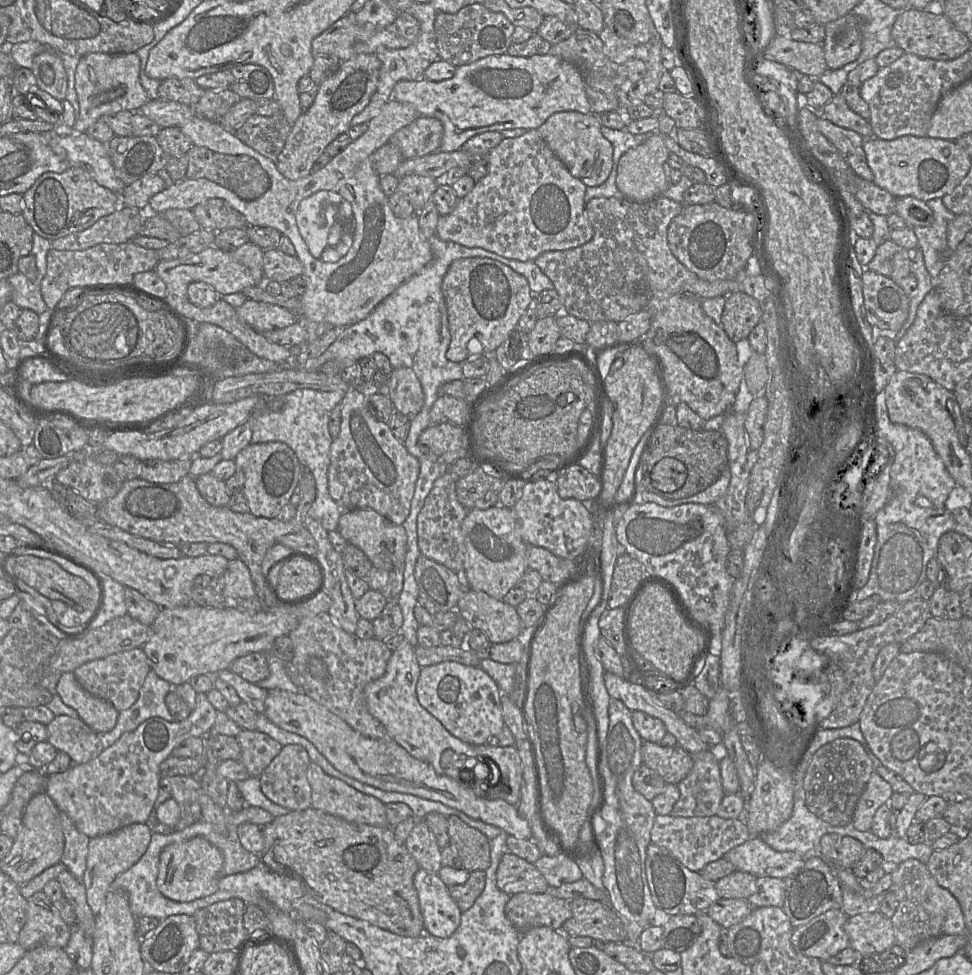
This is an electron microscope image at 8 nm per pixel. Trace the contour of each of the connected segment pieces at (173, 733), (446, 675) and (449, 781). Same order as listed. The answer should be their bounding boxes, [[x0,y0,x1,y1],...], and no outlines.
[[45,693,217,839],[417,661,506,745],[264,690,532,840]]

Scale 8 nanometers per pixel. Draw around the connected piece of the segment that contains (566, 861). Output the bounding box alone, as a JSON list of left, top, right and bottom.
[534,853,584,888]

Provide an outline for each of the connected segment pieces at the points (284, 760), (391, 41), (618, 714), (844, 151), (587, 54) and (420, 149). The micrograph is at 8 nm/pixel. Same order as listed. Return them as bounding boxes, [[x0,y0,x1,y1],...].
[[259,745,312,811],[311,11,419,61],[596,697,656,945],[817,116,874,182],[549,27,621,115],[389,116,443,159]]

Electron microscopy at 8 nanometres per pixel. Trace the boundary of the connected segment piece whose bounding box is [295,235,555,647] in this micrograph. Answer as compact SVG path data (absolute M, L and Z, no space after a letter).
M436 235L429 237L428 242L433 257L422 270L397 287L365 319L339 329L336 340L322 355L307 360L303 365L295 366L304 371L317 372L320 371L325 363L333 361L337 363L340 370L343 370L357 363L361 358L371 357L374 353L379 352L387 356L393 369L400 367L411 368L421 383L424 392L424 405L420 412L411 420L410 431L404 442L407 451L418 459L420 472L411 502L410 513L402 524L407 534L407 553L403 588L397 600L403 614L403 624L400 632L414 647L418 645L417 630L420 626L414 615L414 608L418 603L417 599L420 594L415 579L415 566L418 557L421 555L418 546L417 519L435 480L443 475L449 467L445 464L432 461L425 455L418 445L418 438L421 432L431 425L430 410L439 397L439 388L442 384L453 380L464 380L462 364L452 362L446 357L451 342L451 335L445 298L442 292L443 278L451 263L457 259L486 257L497 260L523 275L527 279L530 289L534 294L555 288L553 282L541 271L534 261L523 262L508 259L483 248L468 248L455 242L443 241Z

